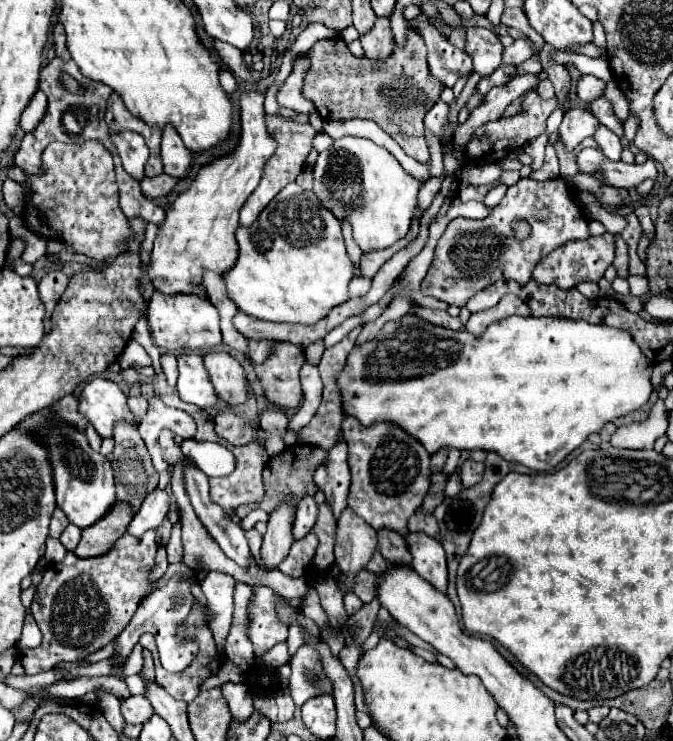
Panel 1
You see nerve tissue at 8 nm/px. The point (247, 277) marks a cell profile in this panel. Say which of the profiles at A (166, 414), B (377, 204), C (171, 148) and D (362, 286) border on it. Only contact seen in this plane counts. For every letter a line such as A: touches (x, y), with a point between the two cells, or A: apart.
A: apart
B: touches (325, 207)
C: apart
D: touches (348, 284)

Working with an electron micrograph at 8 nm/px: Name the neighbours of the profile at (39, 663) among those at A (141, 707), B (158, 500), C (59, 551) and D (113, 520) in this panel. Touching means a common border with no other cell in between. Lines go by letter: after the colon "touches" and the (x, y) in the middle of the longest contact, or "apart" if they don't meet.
A: apart
B: touches (142, 534)
C: touches (60, 560)
D: touches (97, 554)

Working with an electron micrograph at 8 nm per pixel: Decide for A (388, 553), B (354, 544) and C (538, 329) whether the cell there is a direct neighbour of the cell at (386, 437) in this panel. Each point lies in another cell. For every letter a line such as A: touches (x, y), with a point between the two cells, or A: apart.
A: touches (392, 529)
B: touches (361, 517)
C: touches (396, 425)

